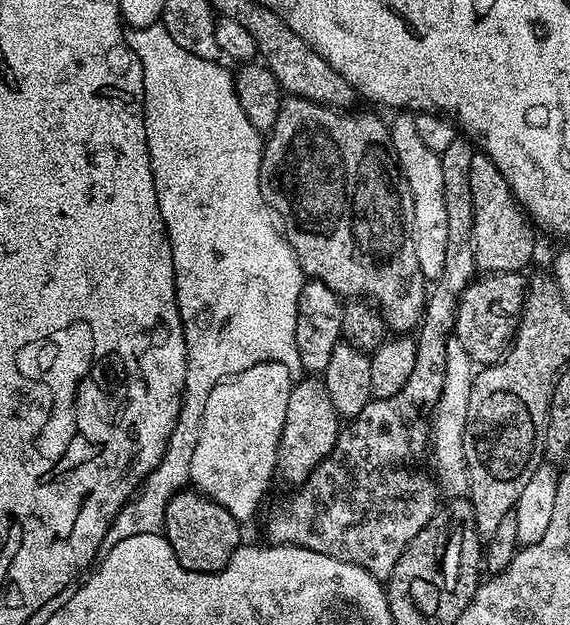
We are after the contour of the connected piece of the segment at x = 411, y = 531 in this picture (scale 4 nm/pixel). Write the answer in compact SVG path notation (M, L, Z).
M455 138L451 146L440 154L443 171L444 210L447 212L447 247L444 249L444 270L424 300L424 311L420 316L420 327L416 332L416 366L412 375L404 382L400 394L392 398L370 399L353 418L341 425L336 446L308 474L304 483L297 485L295 496L278 500L266 512L266 536L271 545L291 544L297 548L316 550L316 554L328 554L337 560L352 562L368 570L378 580L386 582L392 574L401 554L424 530L440 507L440 488L435 477L426 473L422 463L428 460L428 445L431 443L431 421L434 408L444 390L446 340L454 330L454 315L458 312L458 299L462 291L475 279L474 248L471 246L472 196L468 187L468 168L474 153L473 145L464 138Z

